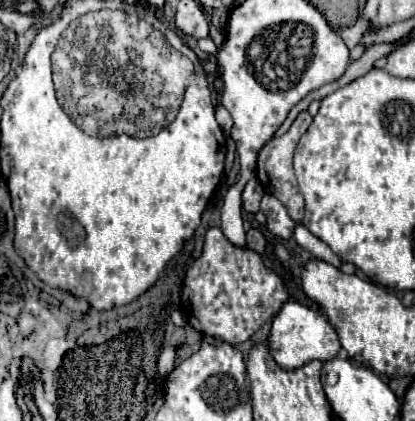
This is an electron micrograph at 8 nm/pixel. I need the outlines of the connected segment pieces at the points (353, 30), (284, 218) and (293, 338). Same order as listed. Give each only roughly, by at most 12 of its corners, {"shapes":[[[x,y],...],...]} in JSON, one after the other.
{"shapes":[[[360,12],[356,25],[340,36],[351,50],[359,43],[366,28]],[[268,197],[264,205],[266,227],[276,237],[288,241],[294,221],[286,207]],[[284,303],[268,335],[282,369],[340,351],[322,311]]]}

